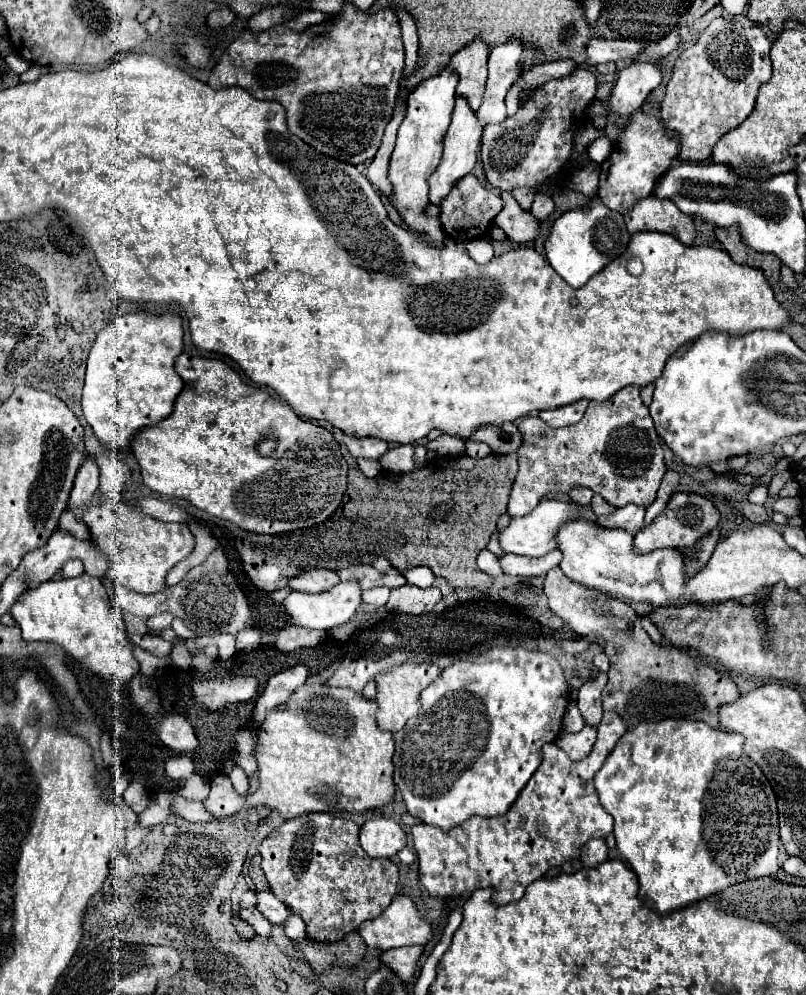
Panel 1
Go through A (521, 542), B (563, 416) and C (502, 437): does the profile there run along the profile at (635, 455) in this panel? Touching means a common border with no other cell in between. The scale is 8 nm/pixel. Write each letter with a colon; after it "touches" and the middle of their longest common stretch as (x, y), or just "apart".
A: touches (530, 511)
B: touches (566, 425)
C: touches (520, 435)

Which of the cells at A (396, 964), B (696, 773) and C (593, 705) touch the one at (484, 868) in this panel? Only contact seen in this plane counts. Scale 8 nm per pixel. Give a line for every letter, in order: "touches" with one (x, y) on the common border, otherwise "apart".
A: apart
B: touches (595, 788)
C: touches (600, 719)

